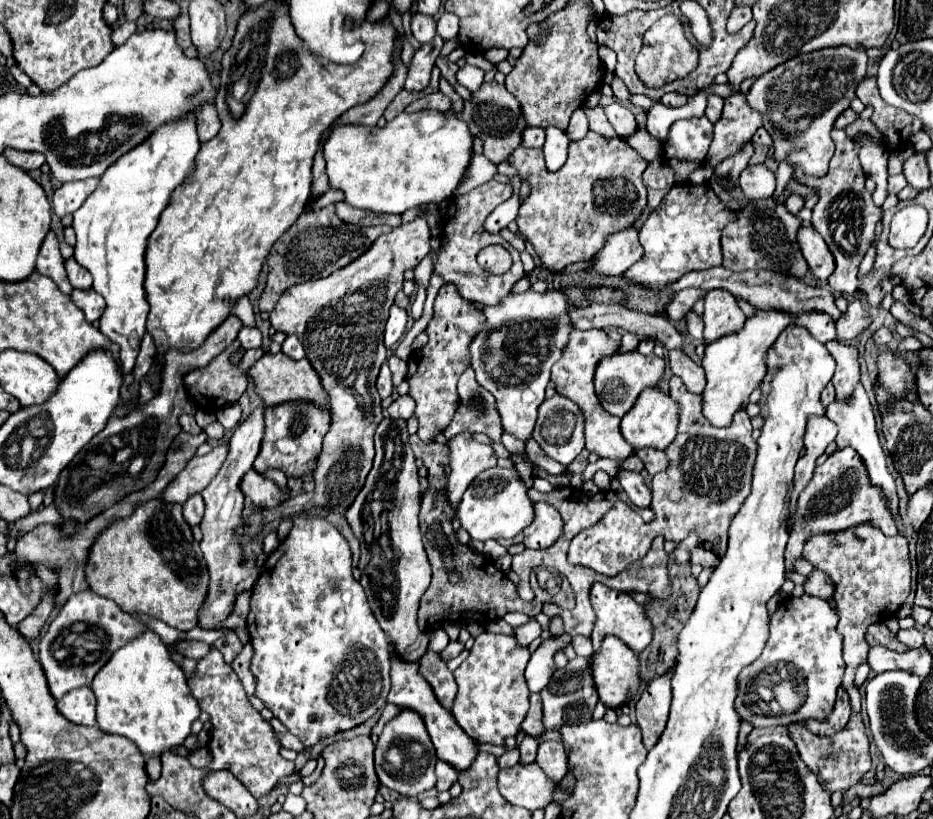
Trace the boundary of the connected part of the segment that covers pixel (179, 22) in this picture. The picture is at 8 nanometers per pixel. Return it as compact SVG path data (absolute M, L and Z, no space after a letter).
M177 16L173 20L173 32L175 32L175 38L177 38L177 44L181 48L187 48L191 46L191 36L189 36L189 16Z

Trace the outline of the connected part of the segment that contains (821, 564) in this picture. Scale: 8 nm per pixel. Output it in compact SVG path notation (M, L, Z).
M861 524L859 528L849 528L847 532L837 532L835 536L815 536L807 542L803 550L807 560L827 572L837 586L835 602L839 614L839 632L845 636L843 658L847 664L845 670L845 688L851 696L851 710L861 708L861 694L853 686L857 668L865 662L869 644L865 642L865 632L871 624L885 622L897 614L905 604L911 590L911 560L909 560L909 542L905 536L897 534L893 538L883 536L877 528Z

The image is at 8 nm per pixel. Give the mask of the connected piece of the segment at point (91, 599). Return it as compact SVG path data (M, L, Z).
M93 590L77 592L63 604L63 608L53 618L53 622L49 624L49 630L45 632L45 636L39 642L39 658L37 660L45 672L51 696L55 700L59 700L73 688L89 686L91 680L95 678L95 674L109 662L113 652L119 650L121 646L125 646L127 642L131 642L135 636L147 632L147 628L159 635L163 644L166 645L172 644L178 639L200 640L213 645L221 636L231 631L235 632L230 628L204 630L198 626L190 631L181 632L161 620L149 620L149 622L137 620L137 618L121 612L121 608L115 602L95 594Z

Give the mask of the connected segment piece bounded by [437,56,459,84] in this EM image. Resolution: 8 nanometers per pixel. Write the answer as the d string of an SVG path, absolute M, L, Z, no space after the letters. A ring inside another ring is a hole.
M439 56L437 58L437 66L439 66L439 70L441 70L441 74L451 82L451 84L455 84L457 80L455 80L455 72L457 72L457 64L455 62L451 62L447 56Z

